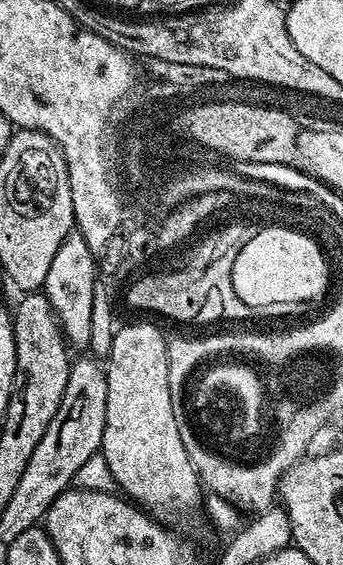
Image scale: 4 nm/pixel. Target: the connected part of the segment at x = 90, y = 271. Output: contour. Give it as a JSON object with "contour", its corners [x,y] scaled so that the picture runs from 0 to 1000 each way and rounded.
{"contour":[[[227,412],[192,419],[190,430],[172,434],[172,448],[160,448],[160,462],[149,462],[149,476],[137,481],[137,497],[125,520],[143,527],[149,547],[166,558],[166,572],[178,577],[178,591],[190,595],[198,612],[222,618],[257,616],[265,604],[265,533],[271,513],[289,499],[286,460],[274,457],[245,423]]]}

